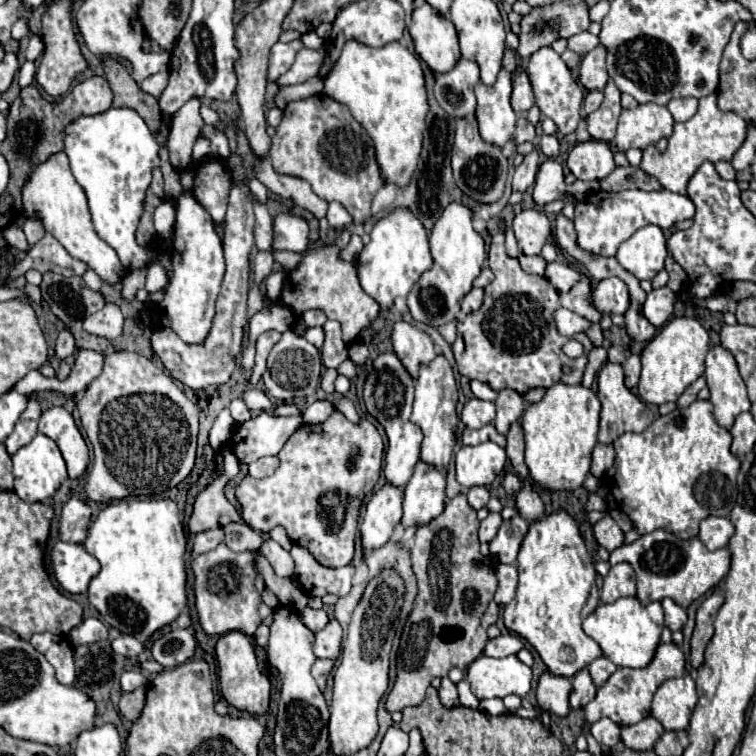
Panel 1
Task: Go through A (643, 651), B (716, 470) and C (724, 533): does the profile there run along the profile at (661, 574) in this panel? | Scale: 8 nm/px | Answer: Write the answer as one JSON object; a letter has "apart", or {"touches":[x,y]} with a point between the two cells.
{"A":{"touches":[648,603]},"B":{"touches":[669,533]},"C":{"touches":[707,548]}}

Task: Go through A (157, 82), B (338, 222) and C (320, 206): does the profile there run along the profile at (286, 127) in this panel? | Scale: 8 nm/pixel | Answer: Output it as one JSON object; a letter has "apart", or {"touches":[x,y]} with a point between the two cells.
{"A":"apart","B":{"touches":[345,209]},"C":{"touches":[298,177]}}

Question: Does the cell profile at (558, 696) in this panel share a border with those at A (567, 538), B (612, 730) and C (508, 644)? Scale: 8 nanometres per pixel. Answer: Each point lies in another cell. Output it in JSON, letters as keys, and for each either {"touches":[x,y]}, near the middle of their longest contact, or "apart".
{"A":{"touches":[557,675]},"B":"apart","C":"apart"}

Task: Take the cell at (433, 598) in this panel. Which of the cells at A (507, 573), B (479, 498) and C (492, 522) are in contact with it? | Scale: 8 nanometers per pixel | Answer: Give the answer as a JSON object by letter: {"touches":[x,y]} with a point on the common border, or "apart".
{"A":{"touches":[497,582]},"B":{"touches":[469,504]},"C":{"touches":[478,532]}}

